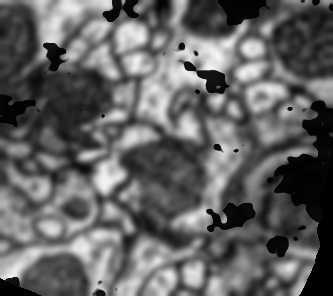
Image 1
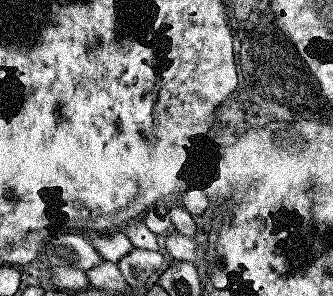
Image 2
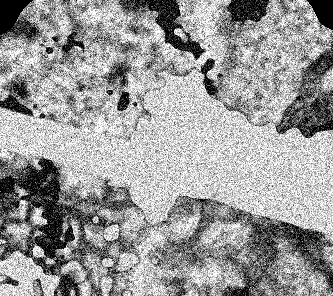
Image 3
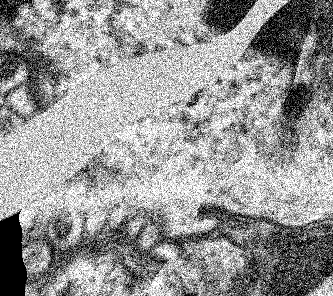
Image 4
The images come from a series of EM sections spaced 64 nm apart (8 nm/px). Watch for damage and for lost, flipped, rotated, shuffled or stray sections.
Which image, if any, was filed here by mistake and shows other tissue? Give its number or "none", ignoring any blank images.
1

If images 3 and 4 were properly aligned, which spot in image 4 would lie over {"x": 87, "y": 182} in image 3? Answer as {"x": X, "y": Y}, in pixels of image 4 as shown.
{"x": 118, "y": 155}

